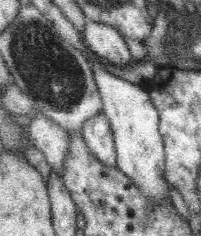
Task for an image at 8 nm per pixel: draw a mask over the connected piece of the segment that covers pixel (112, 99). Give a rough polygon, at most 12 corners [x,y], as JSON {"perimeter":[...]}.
{"perimeter":[[86,46],[117,169],[153,203],[169,195],[159,113],[142,84]]}

